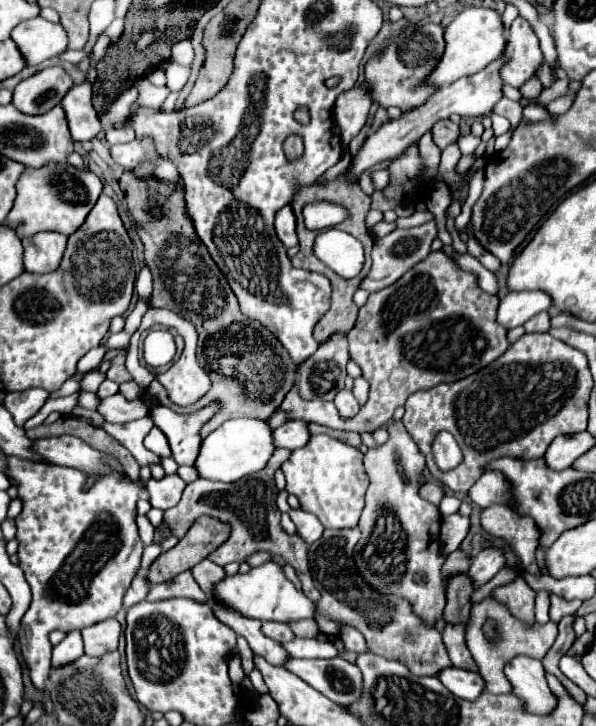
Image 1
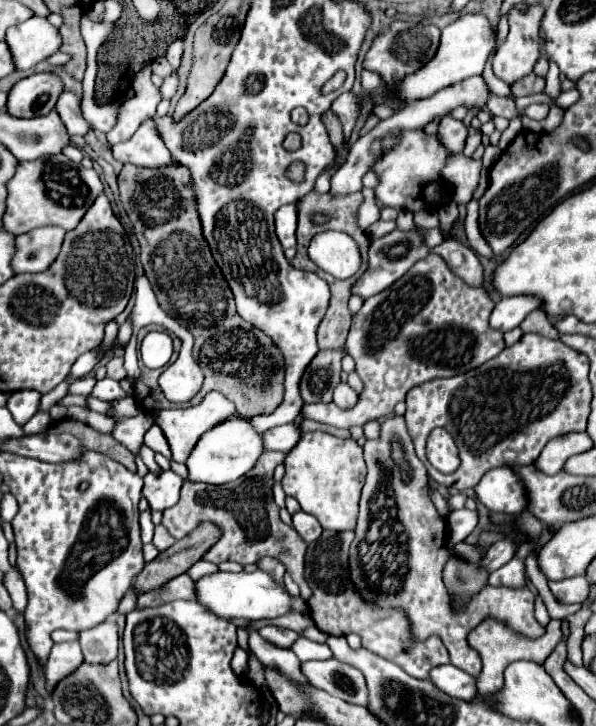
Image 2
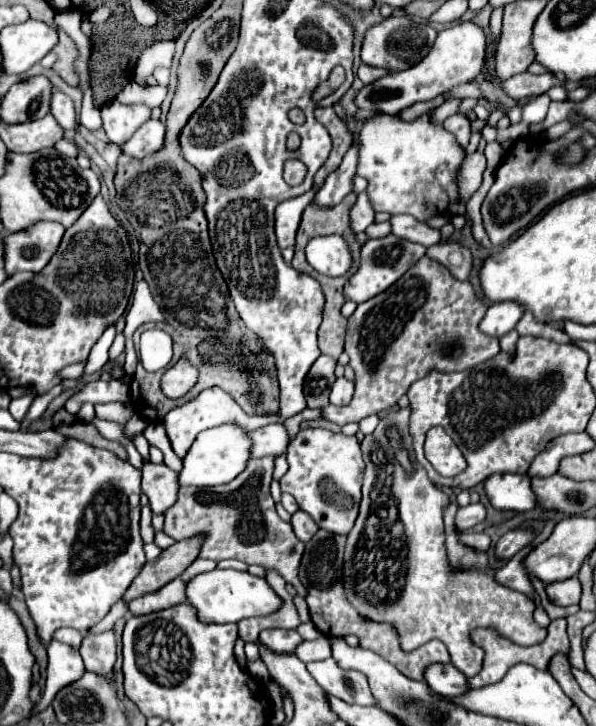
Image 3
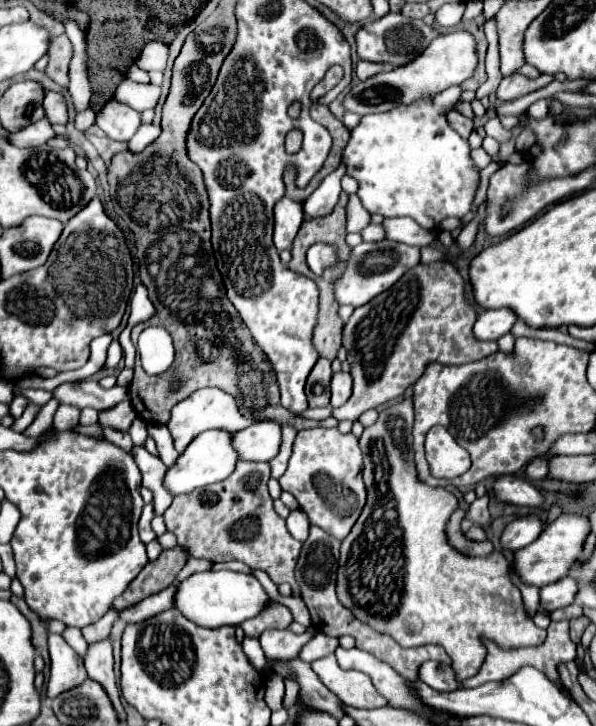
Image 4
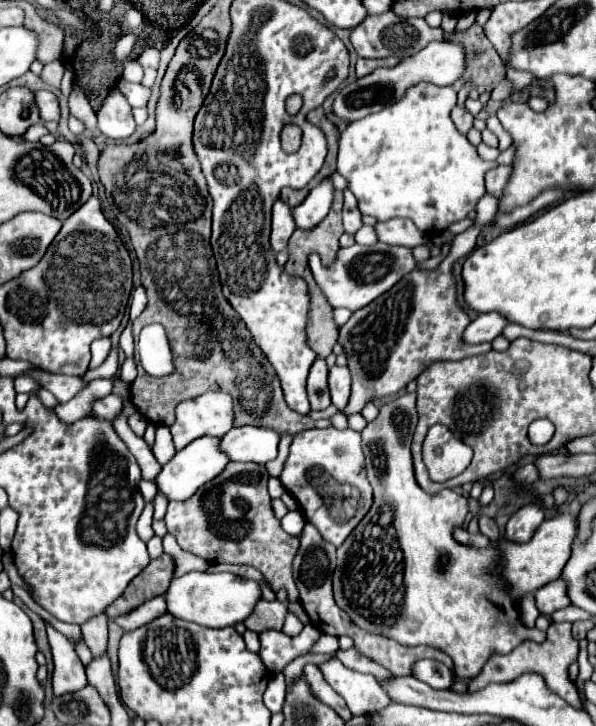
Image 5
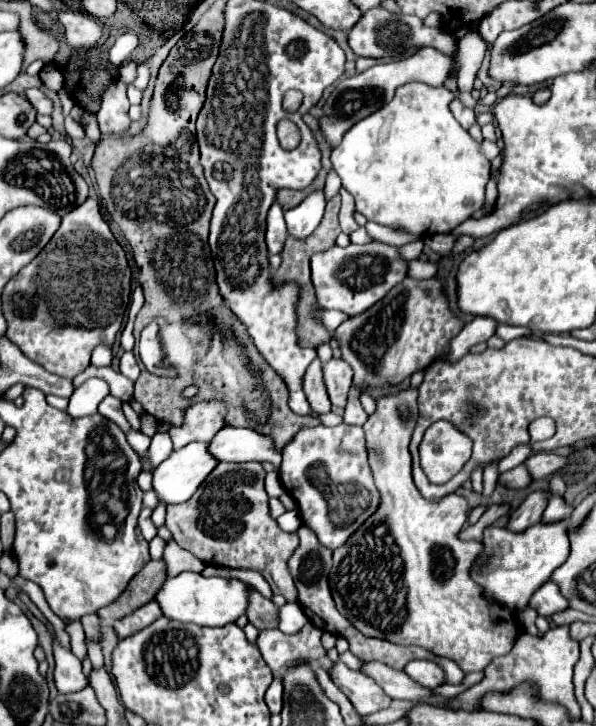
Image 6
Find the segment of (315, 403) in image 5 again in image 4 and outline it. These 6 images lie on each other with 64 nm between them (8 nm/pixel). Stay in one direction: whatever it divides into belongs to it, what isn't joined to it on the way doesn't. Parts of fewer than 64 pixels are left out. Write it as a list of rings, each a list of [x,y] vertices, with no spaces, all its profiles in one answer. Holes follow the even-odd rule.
[[[318,358],[306,382],[306,396],[310,408],[320,408],[330,404],[330,376],[332,376],[330,360]]]

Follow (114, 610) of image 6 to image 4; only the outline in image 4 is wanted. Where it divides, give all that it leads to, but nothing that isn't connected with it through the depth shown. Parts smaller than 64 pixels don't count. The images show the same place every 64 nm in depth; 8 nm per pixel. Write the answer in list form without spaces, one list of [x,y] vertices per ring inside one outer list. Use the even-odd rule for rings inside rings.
[[[178,548],[174,550],[164,550],[156,560],[148,562],[144,566],[144,570],[134,578],[134,582],[130,582],[128,590],[124,594],[120,594],[120,598],[114,600],[112,610],[122,612],[124,608],[130,608],[134,604],[138,604],[142,598],[148,598],[152,594],[158,594],[160,590],[168,588],[174,584],[176,574],[180,572],[180,568],[186,562],[186,552]]]

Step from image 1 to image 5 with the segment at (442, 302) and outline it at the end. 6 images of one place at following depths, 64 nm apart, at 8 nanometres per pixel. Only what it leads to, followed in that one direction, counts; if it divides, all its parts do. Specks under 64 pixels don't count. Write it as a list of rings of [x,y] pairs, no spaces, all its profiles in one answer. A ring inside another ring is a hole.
[[[468,230],[466,234],[458,234],[452,242],[450,254],[444,258],[444,262],[434,272],[414,270],[412,274],[408,274],[408,278],[402,278],[396,286],[392,286],[392,290],[388,290],[388,294],[384,294],[384,298],[376,298],[376,302],[372,302],[372,306],[366,306],[364,310],[356,310],[350,316],[350,320],[340,328],[338,342],[342,344],[342,348],[346,352],[348,368],[352,372],[352,396],[350,396],[348,406],[342,410],[344,414],[360,412],[364,408],[364,404],[374,398],[384,398],[384,396],[396,394],[408,382],[418,378],[418,374],[424,372],[432,362],[460,360],[466,356],[484,354],[492,348],[488,342],[476,344],[476,346],[462,344],[462,332],[468,326],[470,318],[456,304],[456,284],[452,278],[452,262],[458,260],[460,254],[472,252],[472,248],[476,246],[476,236],[478,236],[478,232],[474,232],[474,230]]]

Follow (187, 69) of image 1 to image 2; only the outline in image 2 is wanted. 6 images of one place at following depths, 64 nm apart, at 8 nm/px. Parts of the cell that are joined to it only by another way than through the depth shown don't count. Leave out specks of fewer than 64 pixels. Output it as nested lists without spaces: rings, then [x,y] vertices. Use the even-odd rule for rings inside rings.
[[[173,71],[160,87],[162,99],[170,99],[176,93],[179,84],[179,77],[176,71]]]

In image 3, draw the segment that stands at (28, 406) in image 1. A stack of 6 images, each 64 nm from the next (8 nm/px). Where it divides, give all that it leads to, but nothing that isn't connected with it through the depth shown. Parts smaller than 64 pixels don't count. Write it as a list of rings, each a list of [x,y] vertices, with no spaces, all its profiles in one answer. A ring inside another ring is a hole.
[[[20,396],[20,398],[16,398],[16,400],[12,400],[10,402],[10,414],[14,416],[14,420],[22,420],[24,418],[24,414],[28,412],[28,406],[32,404],[32,396]]]

